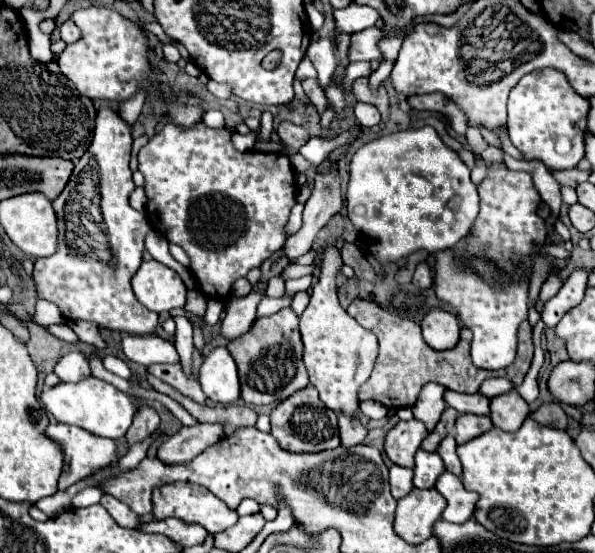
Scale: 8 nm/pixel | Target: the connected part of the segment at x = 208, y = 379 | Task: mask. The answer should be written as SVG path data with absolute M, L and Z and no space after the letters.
M216 347L204 357L198 369L198 383L206 397L214 403L230 405L240 399L236 363L226 347Z

